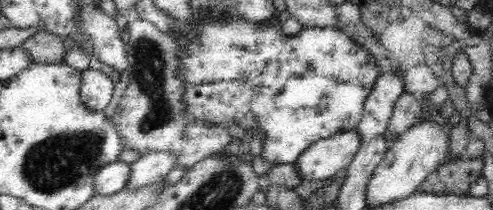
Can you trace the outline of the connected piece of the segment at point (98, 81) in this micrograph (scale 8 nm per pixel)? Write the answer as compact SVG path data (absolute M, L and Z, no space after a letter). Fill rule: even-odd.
M91 66L81 71L80 97L92 110L103 111L112 96L114 96L114 82L104 73Z

